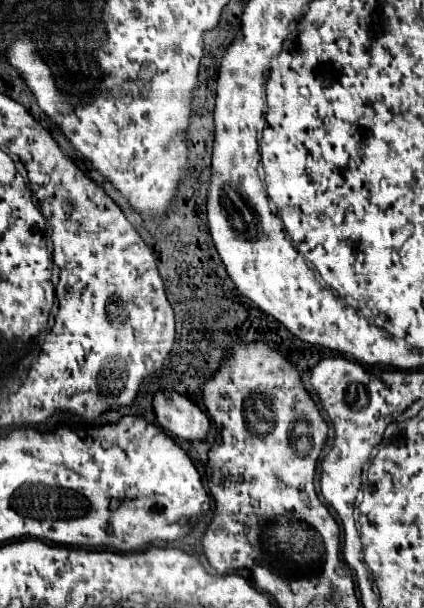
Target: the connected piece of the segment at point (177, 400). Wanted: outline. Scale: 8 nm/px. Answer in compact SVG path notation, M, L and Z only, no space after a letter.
M158 391L154 395L154 411L156 419L164 431L174 437L182 437L188 441L204 439L210 429L208 415L186 397L176 391Z

